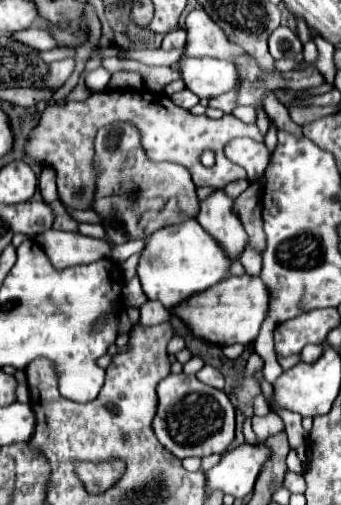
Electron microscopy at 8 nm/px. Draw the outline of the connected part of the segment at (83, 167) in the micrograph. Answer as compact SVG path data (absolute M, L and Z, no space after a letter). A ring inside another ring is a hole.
M101 91L91 95L89 99L75 103L67 101L65 105L51 105L43 111L39 125L29 133L25 143L25 153L39 167L51 167L57 173L57 191L59 199L67 209L91 209L95 195L95 165L93 165L93 141L101 127L111 125L115 121L125 121L137 127L141 135L141 145L145 155L155 161L169 161L183 165L191 175L197 187L211 185L215 189L223 189L227 183L245 179L243 167L231 163L223 147L235 137L251 137L255 141L263 141L257 125L245 125L233 115L223 115L221 119L211 119L207 115L193 115L187 109L177 107L165 93L153 91ZM213 151L215 165L211 169L201 165L201 153ZM85 187L85 197L75 197L77 189Z

